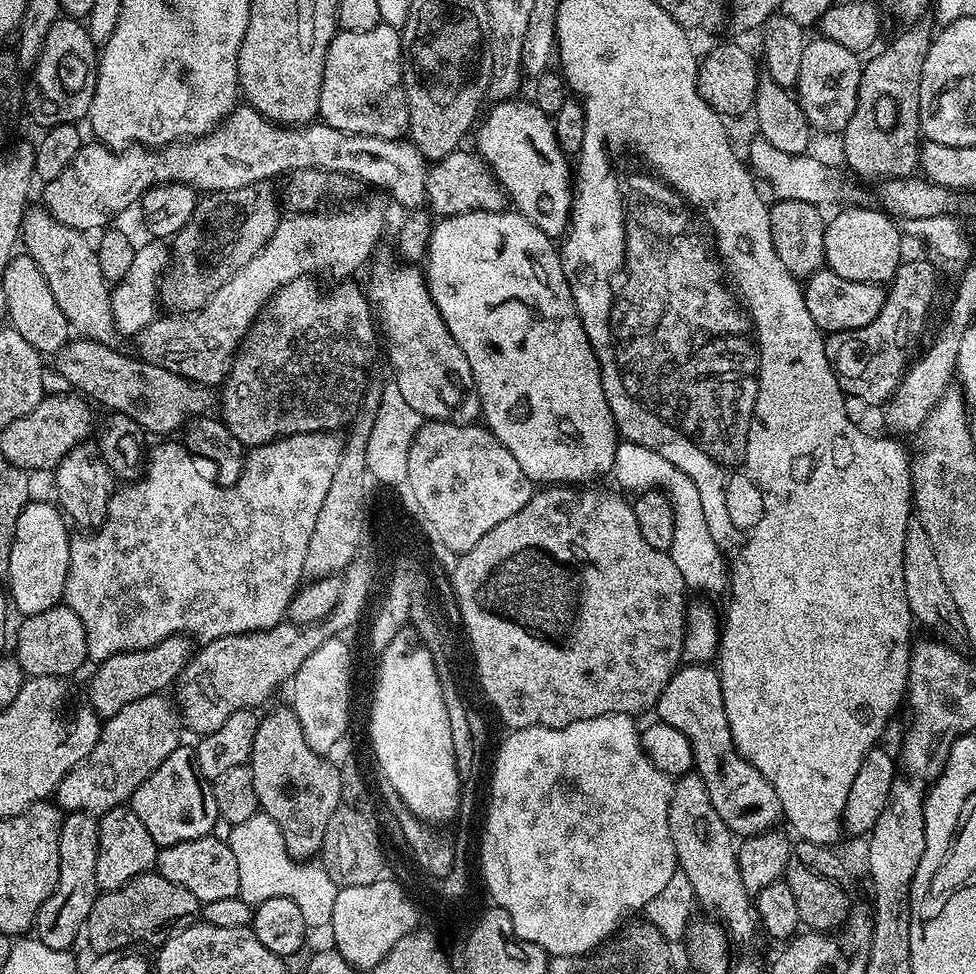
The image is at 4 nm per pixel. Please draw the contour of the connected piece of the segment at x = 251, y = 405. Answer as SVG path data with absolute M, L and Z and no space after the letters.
M301 278L283 284L276 291L245 336L232 368L219 389L219 419L223 420L230 434L244 444L245 449L269 444L281 436L307 432L335 433L340 430L336 428L347 429L363 400L372 363L376 360L376 336L378 340L378 324L370 301L365 289L348 284L352 282L337 283L340 284L337 288L323 292L314 281L312 278Z

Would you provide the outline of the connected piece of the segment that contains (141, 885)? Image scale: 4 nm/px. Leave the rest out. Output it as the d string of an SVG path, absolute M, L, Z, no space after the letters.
M158 871L143 872L130 878L126 886L109 892L101 891L97 895L86 925L88 944L96 954L106 952L120 954L131 949L128 948L131 944L156 946L169 940L175 932L186 930L197 923L201 907L200 900L194 898L190 890L170 882L170 878L162 878L162 874Z

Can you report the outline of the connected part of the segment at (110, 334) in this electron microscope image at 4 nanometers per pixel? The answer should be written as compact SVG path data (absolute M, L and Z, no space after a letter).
M43 206L29 207L21 222L20 236L23 251L42 270L46 283L54 294L54 302L66 314L69 329L77 337L93 340L99 344L115 345L118 333L114 314L111 312L111 291L98 266L98 254L93 241L77 228L66 226L55 220Z

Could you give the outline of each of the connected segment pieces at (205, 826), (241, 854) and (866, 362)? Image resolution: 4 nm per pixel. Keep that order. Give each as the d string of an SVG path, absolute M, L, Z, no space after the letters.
M187 746L176 748L174 754L170 754L170 758L166 758L166 762L162 762L162 766L158 766L158 770L154 770L154 774L150 774L150 778L146 778L146 782L142 782L142 786L138 786L138 790L134 790L130 806L134 810L134 814L138 814L142 826L146 826L146 830L150 830L150 838L154 838L154 842L160 848L178 842L190 842L194 838L209 835L214 822L220 817L218 802L212 793L212 784L200 773L200 768L196 764L195 751Z
M263 814L246 818L246 822L232 826L227 841L238 862L238 890L241 899L255 906L266 902L266 898L290 898L290 902L295 902L298 910L302 910L302 918L306 918L309 929L316 930L323 924L324 927L331 925L334 898L338 891L336 884L319 863L301 862L290 855L282 838L282 830L274 818Z
M905 259L890 282L878 318L825 339L826 358L845 393L864 398L869 406L883 405L891 398L913 359L912 351L924 332L924 319L935 296L935 266L928 260Z

